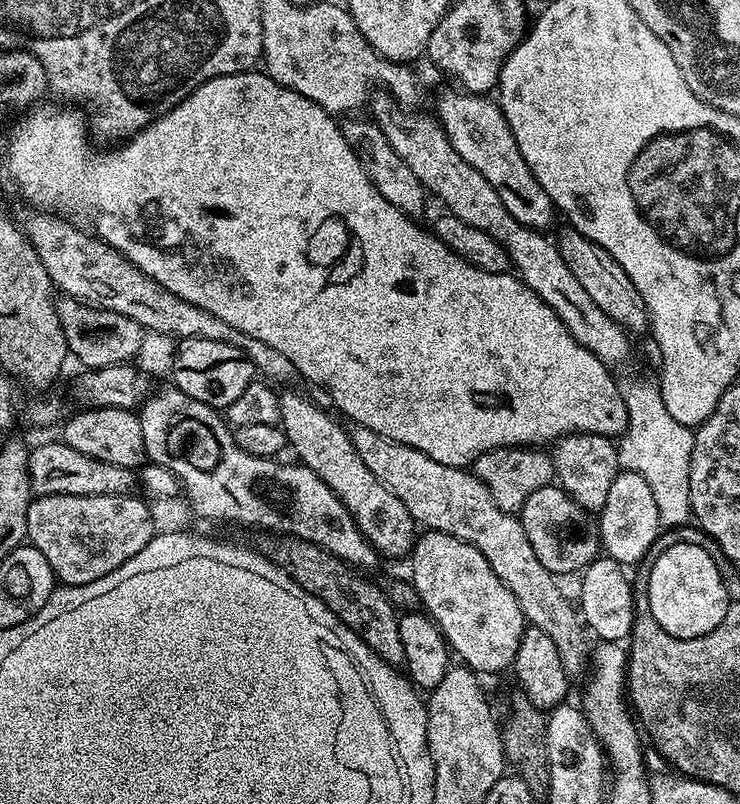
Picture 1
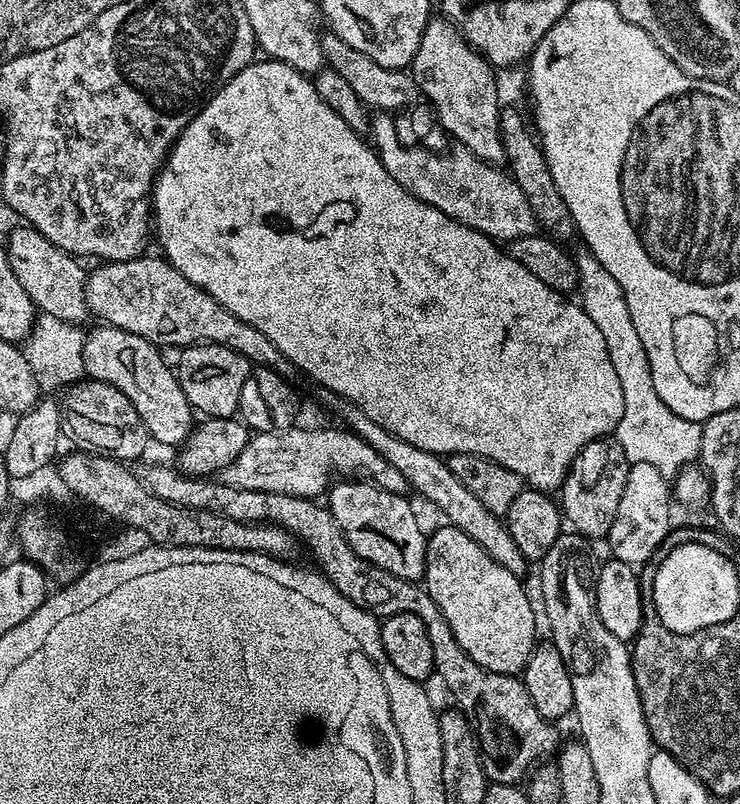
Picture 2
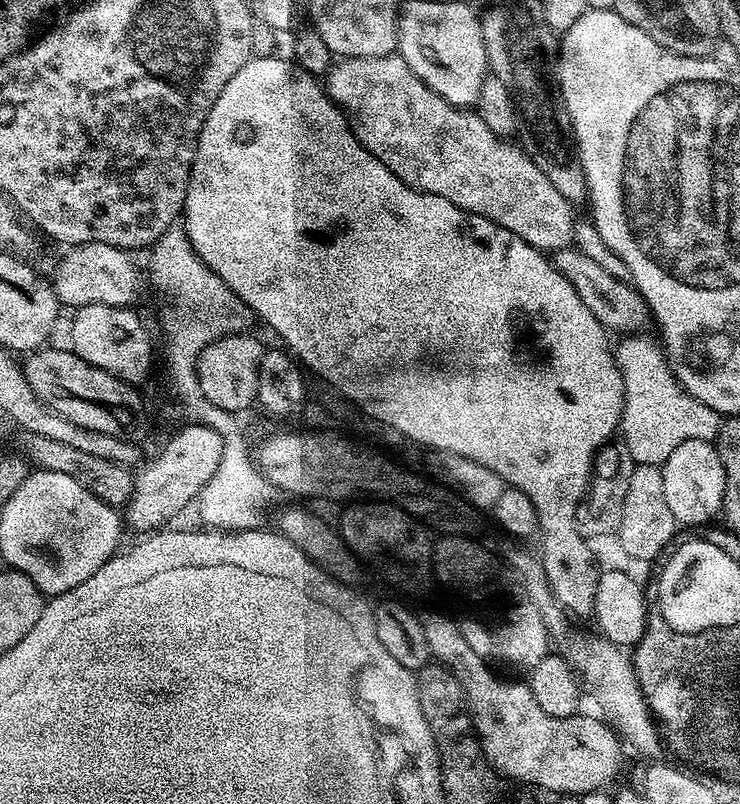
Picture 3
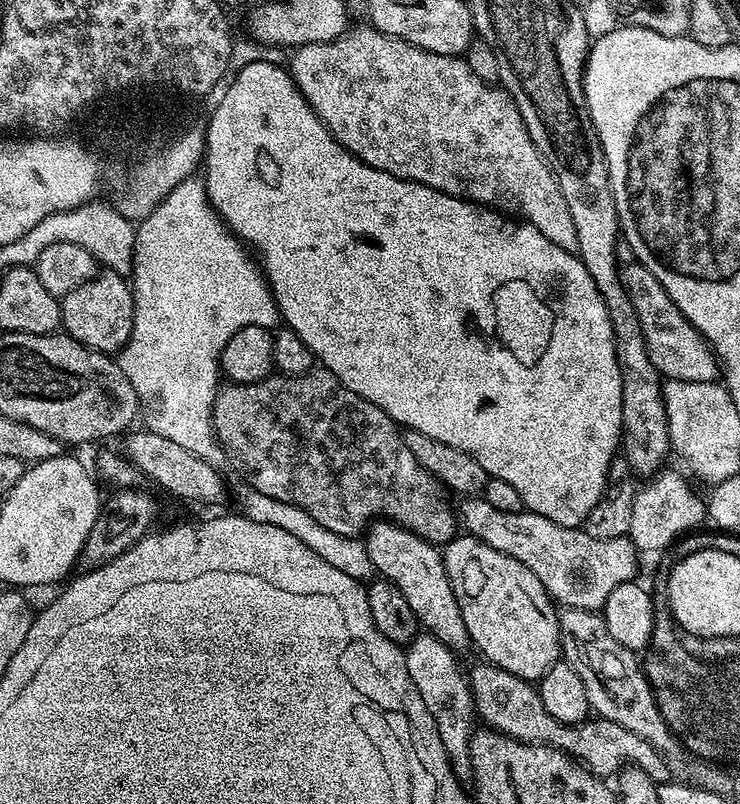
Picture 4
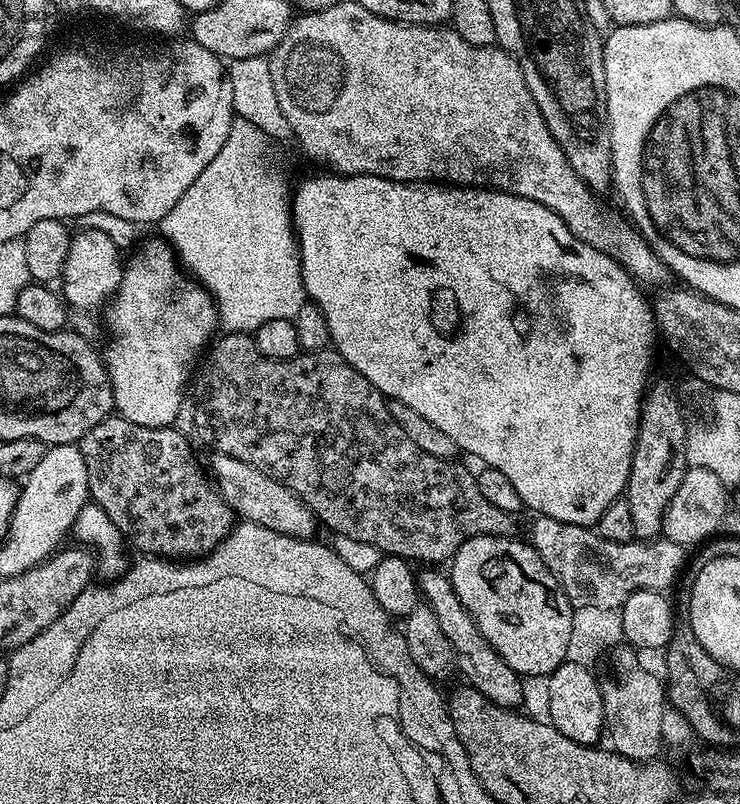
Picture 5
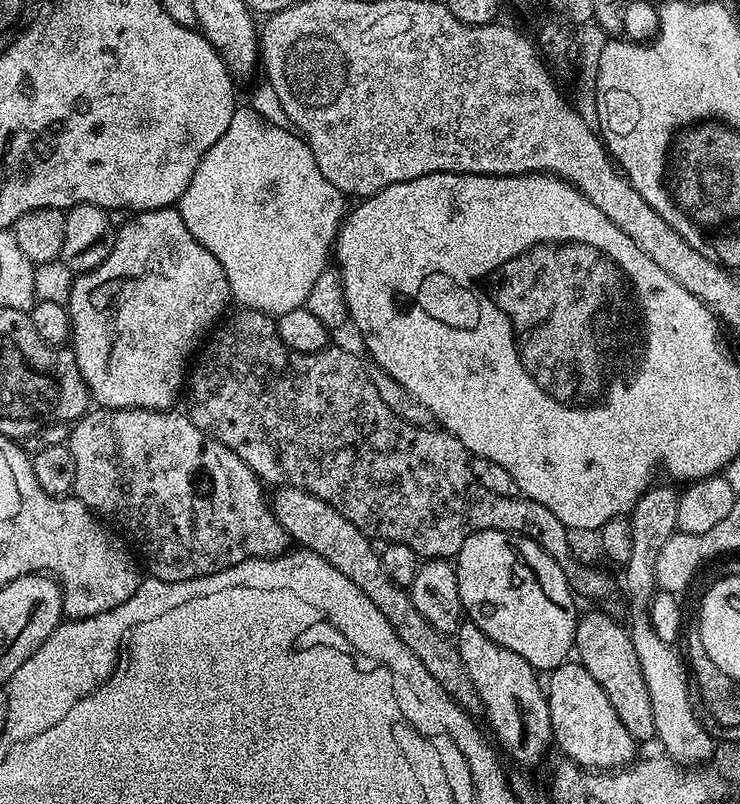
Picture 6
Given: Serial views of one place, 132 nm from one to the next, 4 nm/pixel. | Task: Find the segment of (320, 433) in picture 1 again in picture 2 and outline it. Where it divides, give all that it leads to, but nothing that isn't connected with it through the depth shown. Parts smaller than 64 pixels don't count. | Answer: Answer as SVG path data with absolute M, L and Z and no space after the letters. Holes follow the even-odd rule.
M345 479L329 487L326 493L326 507L334 514L334 518L338 518L338 526L342 526L342 534L346 542L350 542L350 546L359 556L382 566L382 570L390 570L390 574L398 578L416 582L424 574L428 542L426 532L420 529L420 520L416 517L416 512L412 509L412 504L408 499L407 495L399 496L373 484Z

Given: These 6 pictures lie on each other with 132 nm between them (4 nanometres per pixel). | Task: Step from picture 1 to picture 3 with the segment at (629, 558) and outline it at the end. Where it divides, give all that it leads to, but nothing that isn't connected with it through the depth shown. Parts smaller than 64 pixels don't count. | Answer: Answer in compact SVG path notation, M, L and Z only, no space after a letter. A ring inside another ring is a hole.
M636 464L630 474L630 486L626 486L626 506L622 506L622 522L618 533L620 548L628 556L636 560L652 560L663 553L667 543L674 539L678 531L678 523L670 507L666 504L665 491L662 488L663 474L655 464Z

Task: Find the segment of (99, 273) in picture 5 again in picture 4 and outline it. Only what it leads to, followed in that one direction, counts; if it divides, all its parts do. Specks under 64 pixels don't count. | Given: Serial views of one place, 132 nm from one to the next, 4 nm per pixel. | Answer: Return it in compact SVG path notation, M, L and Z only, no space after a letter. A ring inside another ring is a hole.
M104 270L95 279L70 290L60 300L63 331L88 348L109 354L119 353L132 333L136 309L133 285L127 283L129 281L118 273Z

